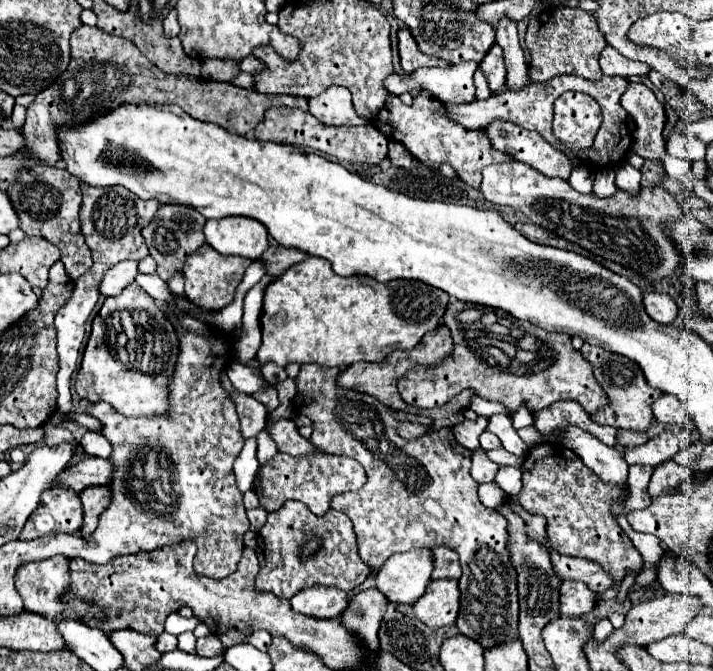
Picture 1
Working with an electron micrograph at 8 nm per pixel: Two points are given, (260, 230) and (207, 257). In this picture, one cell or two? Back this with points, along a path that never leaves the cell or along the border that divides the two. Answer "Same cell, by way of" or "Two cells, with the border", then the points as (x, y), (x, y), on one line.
Two cells, with the border (206, 244), (211, 245), (216, 251), (219, 251), (222, 255), (247, 257), (248, 259), (252, 260)

